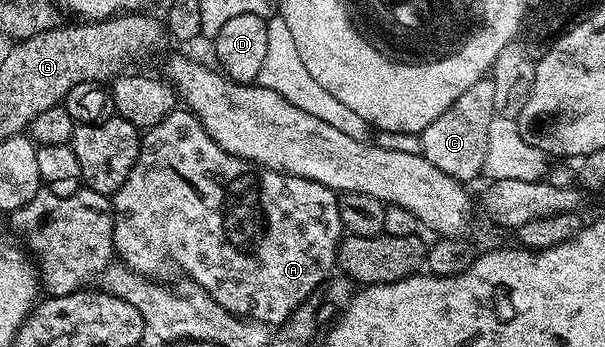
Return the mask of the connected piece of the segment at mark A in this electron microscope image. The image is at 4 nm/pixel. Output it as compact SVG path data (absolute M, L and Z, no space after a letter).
M175 109L164 121L149 128L141 136L140 153L136 157L136 165L132 165L132 173L128 173L128 181L120 185L120 189L112 196L115 213L114 249L121 262L137 275L145 277L157 276L157 271L165 263L175 263L187 271L193 282L201 285L217 303L228 309L233 315L255 319L267 325L283 323L291 313L308 298L313 291L319 290L331 278L338 262L338 244L344 238L344 228L340 217L338 195L331 187L320 185L316 181L308 181L304 177L282 175L278 171L270 171L256 163L250 163L235 155L229 155L204 129L204 125L189 109Z

